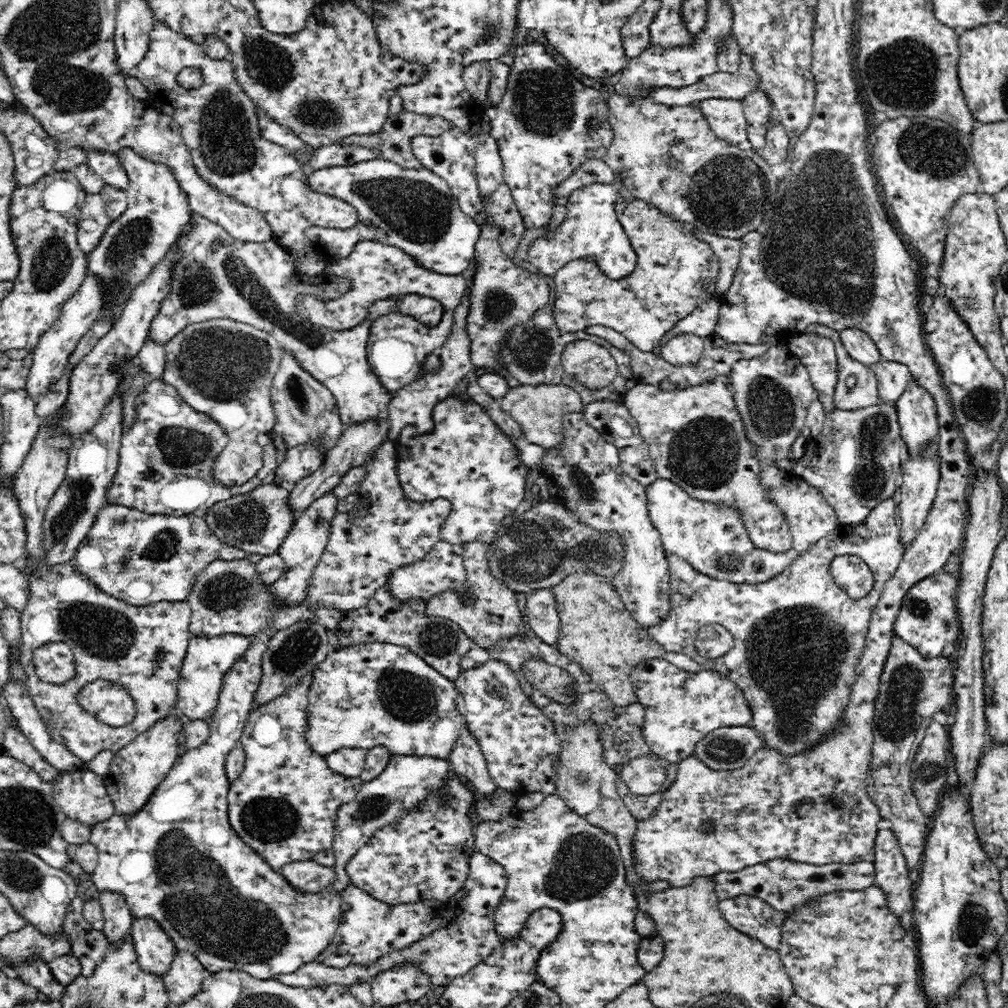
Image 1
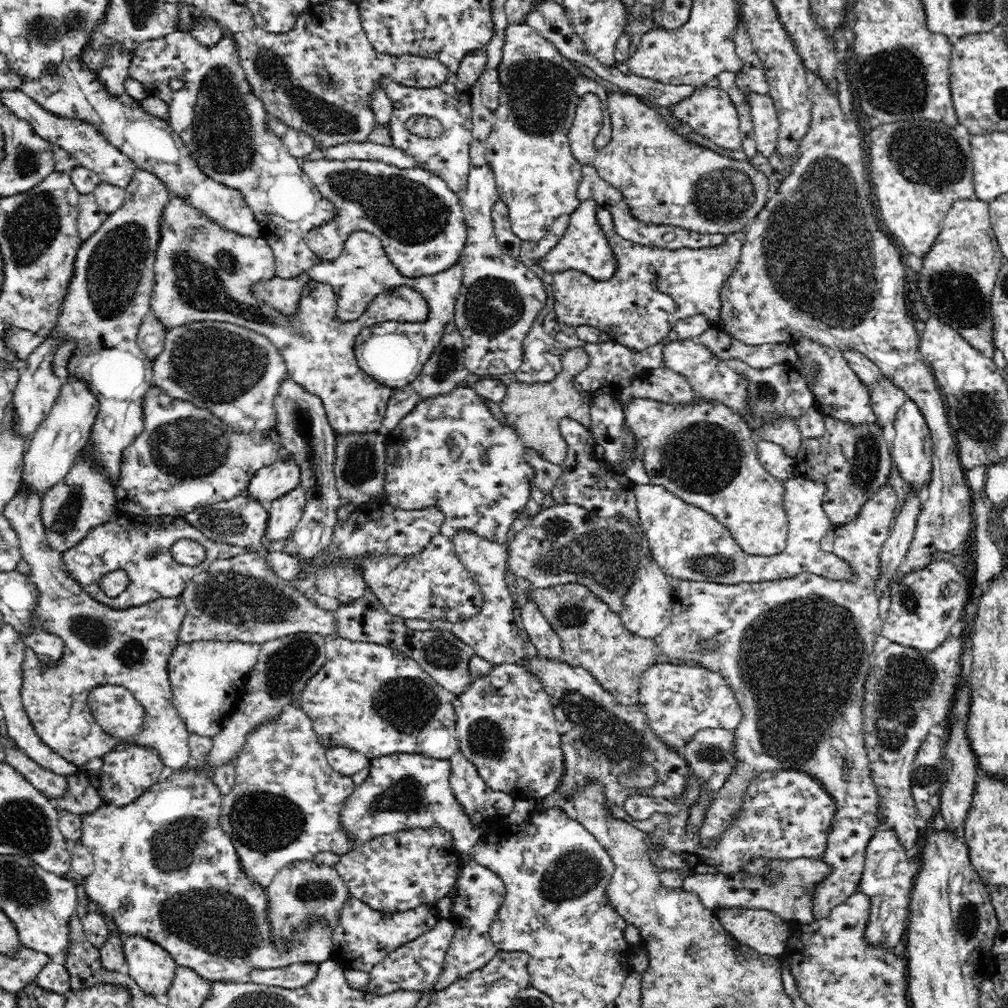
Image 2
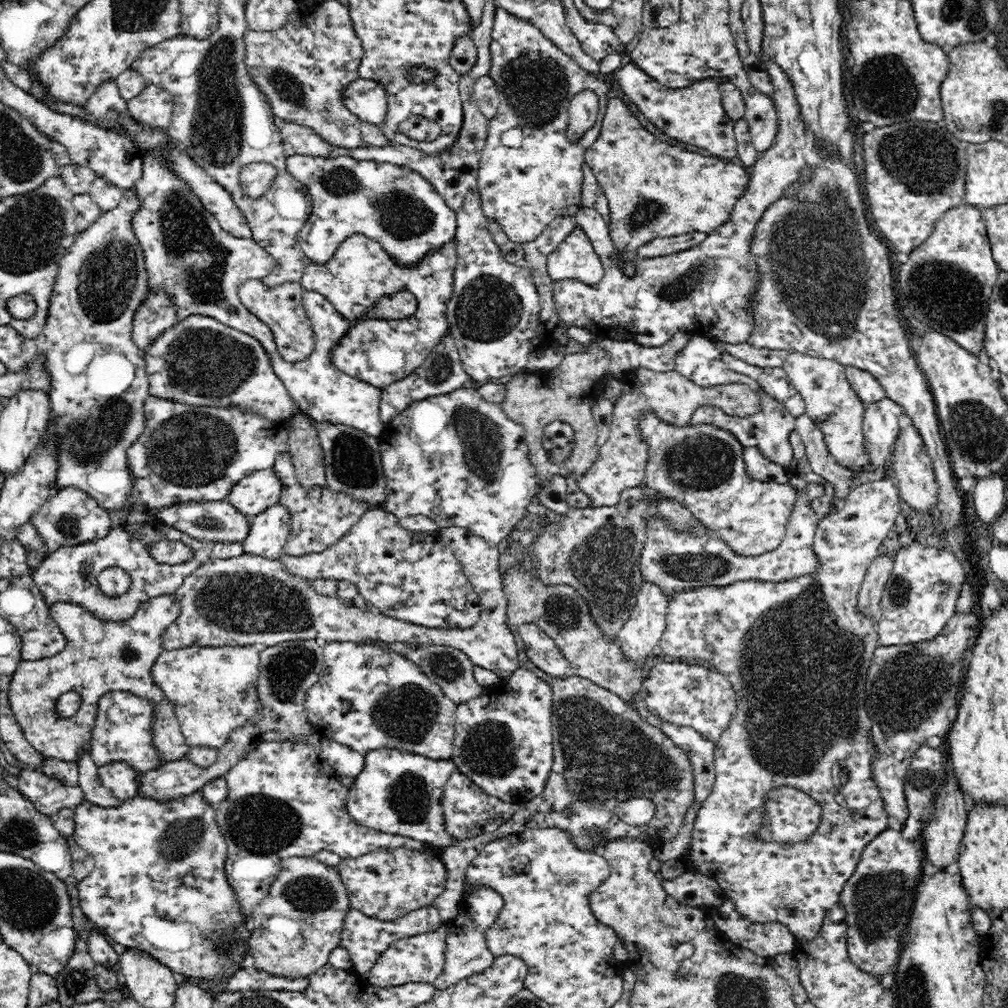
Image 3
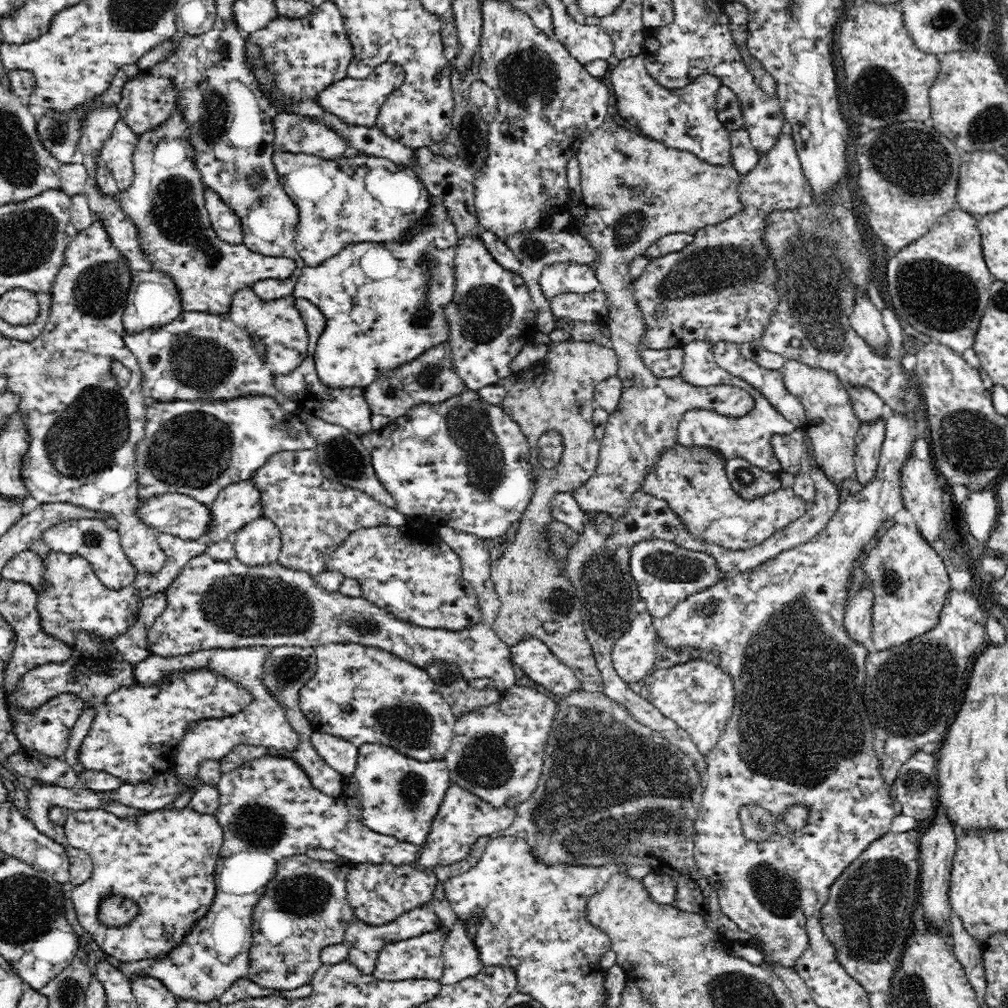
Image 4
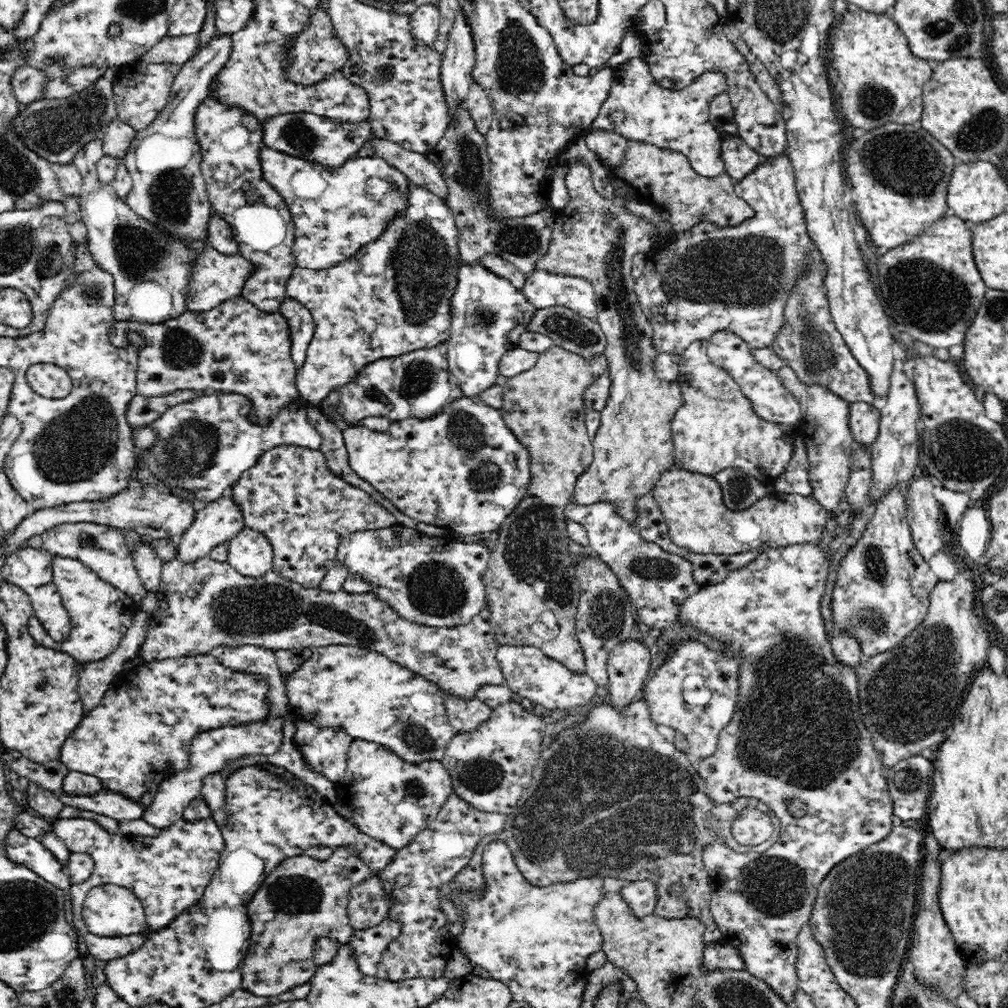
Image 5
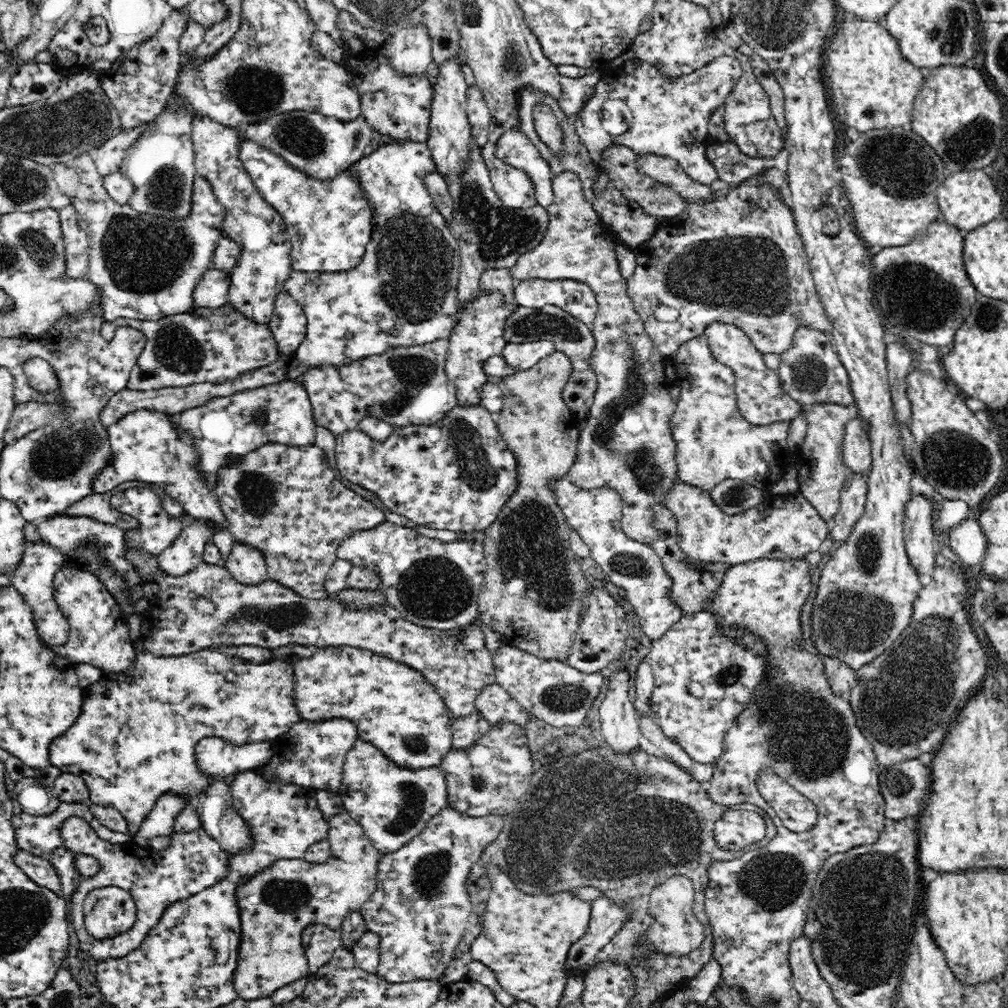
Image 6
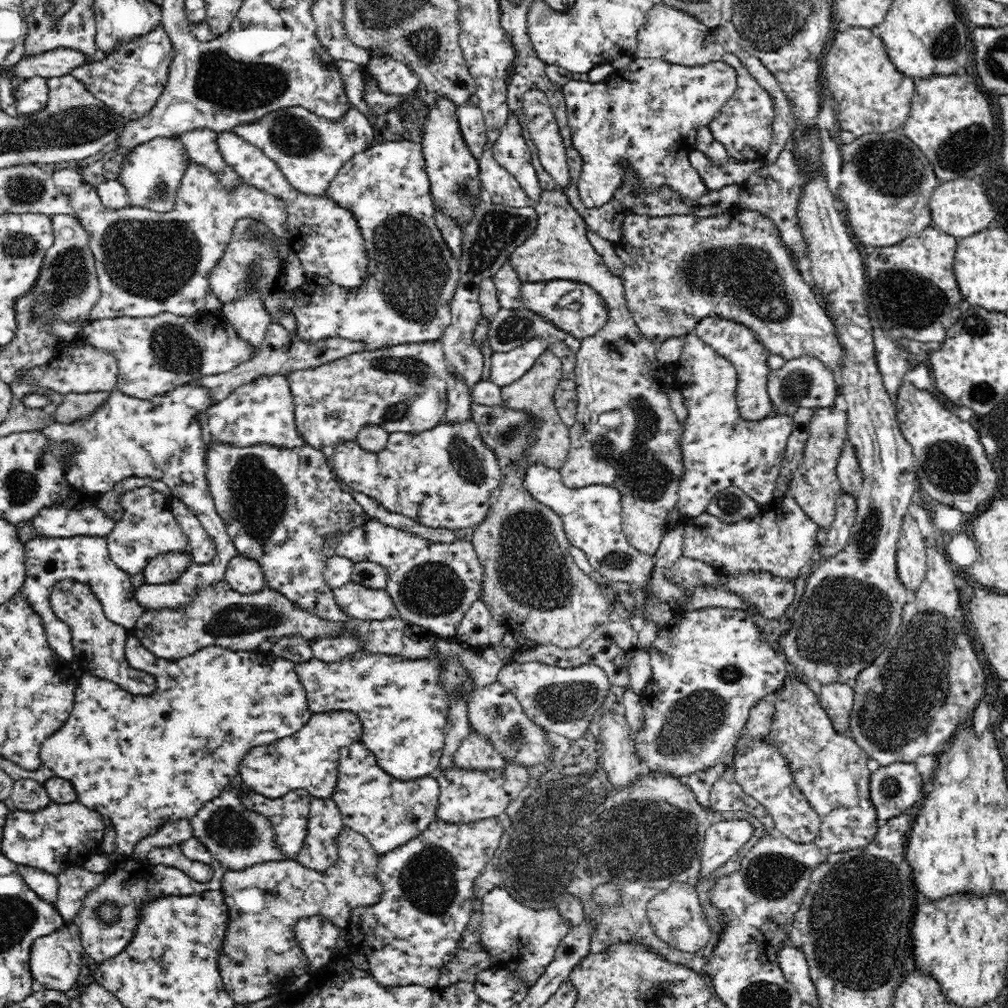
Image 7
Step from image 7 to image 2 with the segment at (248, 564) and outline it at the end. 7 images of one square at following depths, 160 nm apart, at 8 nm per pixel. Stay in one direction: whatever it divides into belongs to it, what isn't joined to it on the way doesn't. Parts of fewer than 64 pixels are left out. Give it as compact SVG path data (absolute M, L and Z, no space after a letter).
M302 483L270 502L270 522L268 523L267 538L275 541L282 540L290 534L290 530L303 515L307 503L307 490Z

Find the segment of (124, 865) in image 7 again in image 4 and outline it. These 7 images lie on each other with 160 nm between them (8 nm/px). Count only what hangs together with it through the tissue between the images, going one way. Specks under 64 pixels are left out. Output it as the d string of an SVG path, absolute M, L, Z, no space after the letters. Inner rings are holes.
M188 806L186 809L167 810L161 809L153 812L140 812L138 816L130 816L126 818L116 817L110 812L106 812L104 809L83 809L82 811L73 811L66 820L66 824L63 825L64 832L69 846L84 850L89 854L89 857L93 862L93 871L90 878L84 882L84 884L75 885L71 892L71 898L73 900L74 910L77 914L80 926L90 934L94 939L94 942L98 943L98 946L103 950L103 953L113 961L130 962L130 961L142 961L142 960L154 960L154 958L164 958L172 952L173 948L176 948L186 933L192 932L192 928L196 922L200 922L208 912L213 904L213 900L217 894L217 881L215 877L215 868L219 861L219 854L223 843L223 830L217 822L214 815L202 815ZM108 895L122 896L130 898L138 905L138 914L134 916L134 920L126 926L116 926L116 928L108 928L97 919L99 904L102 898L106 898Z

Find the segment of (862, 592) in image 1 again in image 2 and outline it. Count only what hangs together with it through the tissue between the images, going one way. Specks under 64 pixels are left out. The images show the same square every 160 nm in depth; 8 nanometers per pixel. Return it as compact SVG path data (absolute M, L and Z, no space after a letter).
M795 476L780 481L780 485L782 485L784 510L789 524L789 537L786 550L772 556L758 556L746 552L737 543L731 530L722 524L722 521L718 520L713 513L706 512L705 509L698 508L698 505L682 500L665 486L652 483L635 484L633 489L637 496L638 510L641 512L642 526L645 528L650 544L653 545L654 558L671 577L682 576L686 580L710 581L716 584L761 583L767 580L788 578L798 572L809 570L830 580L853 583L859 572L844 558L826 551L822 545L825 534L835 526L823 507L824 485Z

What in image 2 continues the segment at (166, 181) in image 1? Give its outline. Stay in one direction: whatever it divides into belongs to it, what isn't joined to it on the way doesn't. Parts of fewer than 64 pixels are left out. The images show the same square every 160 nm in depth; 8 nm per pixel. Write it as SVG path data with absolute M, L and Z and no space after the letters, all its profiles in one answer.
M137 165L125 191L122 208L109 214L98 232L80 247L77 275L70 283L61 318L52 332L56 335L64 331L70 339L82 341L69 372L82 373L101 399L101 414L91 437L97 439L114 485L122 450L142 432L142 398L153 385L150 360L144 358L136 341L141 320L151 313L157 283L157 250L166 228L166 211L173 199L160 176Z

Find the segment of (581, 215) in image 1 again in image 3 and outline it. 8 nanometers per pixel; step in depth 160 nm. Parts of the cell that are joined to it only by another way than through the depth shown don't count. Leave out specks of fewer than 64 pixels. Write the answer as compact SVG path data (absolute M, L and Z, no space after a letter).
M576 226L547 257L546 271L554 281L578 280L592 286L600 282L605 274L601 257L581 226Z

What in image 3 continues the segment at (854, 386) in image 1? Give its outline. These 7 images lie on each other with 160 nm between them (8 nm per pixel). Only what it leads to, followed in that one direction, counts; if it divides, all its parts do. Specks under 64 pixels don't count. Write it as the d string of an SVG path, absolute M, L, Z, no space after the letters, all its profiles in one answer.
M789 352L782 366L789 376L790 384L801 393L805 399L805 413L812 418L825 434L830 456L836 459L840 466L866 467L869 460L865 455L865 433L863 416L865 404L854 392L845 373L845 365L829 357L813 356L804 352Z

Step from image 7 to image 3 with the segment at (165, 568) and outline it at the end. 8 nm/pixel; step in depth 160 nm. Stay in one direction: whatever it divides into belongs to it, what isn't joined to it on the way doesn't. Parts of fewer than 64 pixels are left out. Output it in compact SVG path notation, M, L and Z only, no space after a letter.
M273 468L258 470L242 478L226 500L236 505L238 511L253 518L278 502L280 489L280 479Z

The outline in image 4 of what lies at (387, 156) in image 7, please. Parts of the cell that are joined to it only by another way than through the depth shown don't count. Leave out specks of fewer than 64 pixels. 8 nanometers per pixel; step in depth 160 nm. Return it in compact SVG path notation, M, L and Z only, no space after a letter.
M433 198L431 219L435 220L434 227L427 223L406 243L385 244L400 260L400 270L394 278L370 280L360 267L362 253L357 253L358 243L351 257L354 261L347 261L346 268L346 250L341 250L319 266L305 266L302 270L291 295L310 300L325 316L328 326L314 351L317 375L325 384L365 388L382 374L449 341L445 308L455 293L455 254L460 234L438 198Z

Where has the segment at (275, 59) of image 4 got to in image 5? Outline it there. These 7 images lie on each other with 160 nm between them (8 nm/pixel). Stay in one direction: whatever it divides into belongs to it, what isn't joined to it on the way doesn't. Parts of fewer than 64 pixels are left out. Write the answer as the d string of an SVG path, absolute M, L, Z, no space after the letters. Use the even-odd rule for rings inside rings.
M314 9L307 28L296 33L285 46L283 62L287 64L285 68L286 78L290 79L292 83L298 83L299 86L314 86L322 79L334 74L334 72L340 71L348 57L348 49L338 38L337 29L334 28L329 13L326 9ZM376 136L370 137L369 141L376 156L382 157L390 166L398 168L400 172L410 177L413 184L437 193L438 197L446 201L446 181L440 169L433 162L430 162L423 153L402 148L399 144Z

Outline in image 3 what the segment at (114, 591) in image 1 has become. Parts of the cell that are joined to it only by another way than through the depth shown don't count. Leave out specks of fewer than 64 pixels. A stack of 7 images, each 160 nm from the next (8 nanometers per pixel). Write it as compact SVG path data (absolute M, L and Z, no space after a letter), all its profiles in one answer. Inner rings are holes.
M157 517L140 525L138 532L128 531L126 525L120 525L98 540L90 540L84 544L64 546L51 551L43 558L40 565L32 571L31 577L36 581L37 587L44 595L45 603L50 605L54 601L76 601L102 620L127 620L148 600L157 596L175 594L182 581L198 570L200 566L208 563L212 558L212 541L201 541L189 533L176 529L173 525L164 524ZM160 541L183 542L192 549L193 557L180 564L162 564L153 559L152 546ZM108 567L123 568L131 576L131 587L124 593L115 597L105 595L98 586L97 576L100 571Z

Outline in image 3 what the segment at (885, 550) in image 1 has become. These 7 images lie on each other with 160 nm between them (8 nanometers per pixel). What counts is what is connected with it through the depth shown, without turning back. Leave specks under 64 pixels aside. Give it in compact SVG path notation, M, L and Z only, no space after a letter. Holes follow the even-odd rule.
M892 456L887 459L884 466L886 476L879 481L857 484L850 494L845 497L844 506L838 511L821 517L818 523L818 530L815 532L813 549L817 553L817 560L821 561L822 568L817 574L802 575L789 581L769 583L768 581L739 580L734 584L719 587L702 586L700 588L690 588L674 593L669 597L668 614L666 615L666 628L659 640L663 653L668 654L683 661L708 660L714 664L712 668L726 676L732 682L736 696L738 696L738 712L730 721L729 727L722 733L716 750L714 750L715 781L710 791L709 797L701 802L702 808L698 810L698 816L694 821L692 831L692 842L688 850L687 859L691 868L698 873L709 876L717 882L719 888L724 890L724 895L734 903L735 909L746 919L754 924L766 924L766 922L781 922L791 930L795 942L802 944L803 941L814 938L825 916L831 907L840 902L841 890L848 882L849 878L855 874L862 852L866 845L874 840L882 831L893 826L893 822L885 812L885 806L873 779L872 766L875 759L875 747L870 741L868 722L870 716L866 708L867 672L873 659L874 651L879 647L877 635L877 621L869 615L864 615L858 609L861 584L865 577L865 572L870 563L879 556L878 550L891 532L900 509L900 495L893 475ZM778 785L794 785L802 792L809 793L818 804L822 806L822 821L810 840L798 844L759 842L757 840L757 828L762 821L763 798L771 787Z

